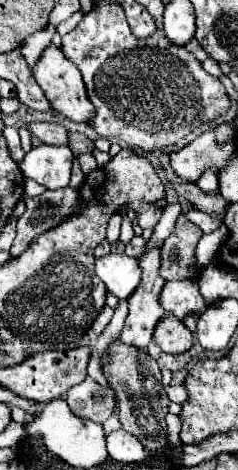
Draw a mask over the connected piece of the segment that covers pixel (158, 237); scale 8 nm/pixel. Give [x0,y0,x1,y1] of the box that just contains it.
[147,202,181,250]

